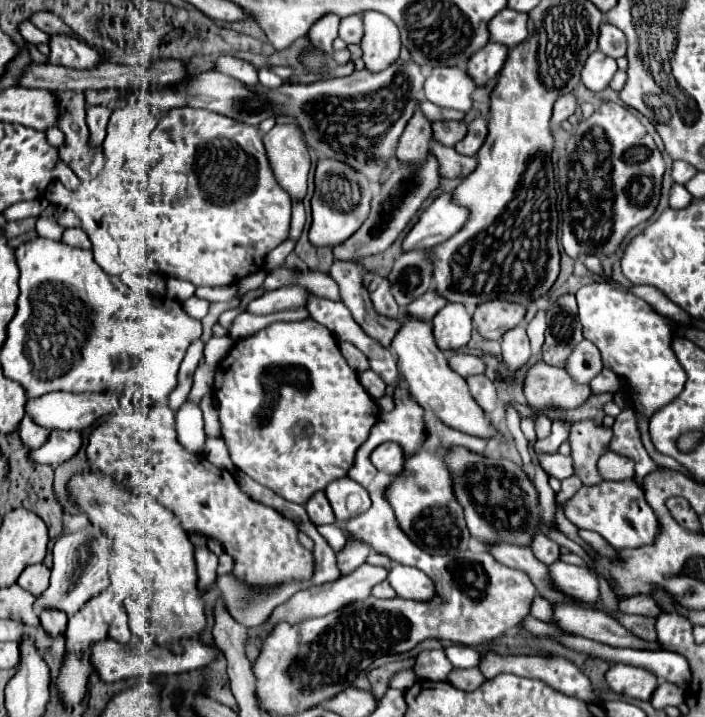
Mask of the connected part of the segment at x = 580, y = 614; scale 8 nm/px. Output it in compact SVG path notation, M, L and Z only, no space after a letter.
M553 603L555 623L569 635L583 635L613 647L635 647L635 649L661 649L657 641L645 641L627 631L617 619L607 613L591 611L575 603Z

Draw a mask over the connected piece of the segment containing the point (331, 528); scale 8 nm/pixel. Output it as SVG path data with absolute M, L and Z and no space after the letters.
M319 525L317 531L327 539L327 543L329 543L335 551L339 551L339 549L345 545L345 533L341 531L339 525Z

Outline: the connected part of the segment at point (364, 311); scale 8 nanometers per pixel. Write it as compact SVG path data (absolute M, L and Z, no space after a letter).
M335 261L329 275L339 283L341 299L349 307L355 321L365 329L365 333L377 339L383 347L389 347L393 335L399 329L399 321L379 315L371 303L369 291L363 285L363 275L367 269L359 261Z

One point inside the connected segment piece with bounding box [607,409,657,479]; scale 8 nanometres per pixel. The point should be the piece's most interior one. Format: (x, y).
(626, 441)

